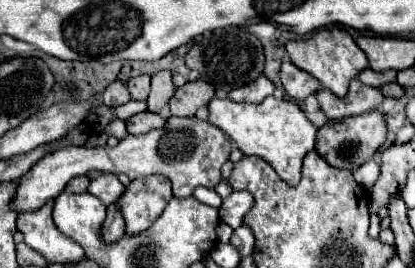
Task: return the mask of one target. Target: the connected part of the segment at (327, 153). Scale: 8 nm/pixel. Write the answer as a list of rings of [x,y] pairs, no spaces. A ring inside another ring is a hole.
[[[379,111],[373,113],[363,113],[355,115],[343,121],[327,121],[319,131],[317,131],[317,143],[315,151],[335,169],[347,169],[355,171],[359,169],[365,161],[369,161],[385,143],[387,139],[387,123],[385,117]]]

